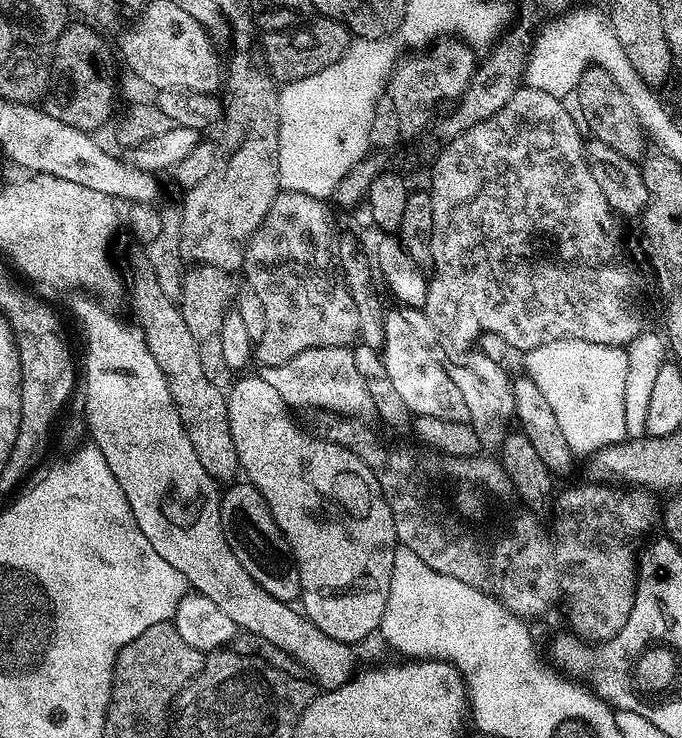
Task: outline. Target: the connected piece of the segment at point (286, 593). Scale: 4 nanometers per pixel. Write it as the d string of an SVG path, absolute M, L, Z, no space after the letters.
M236 482L225 488L228 489L223 489L220 497L220 525L230 550L234 550L234 558L242 562L242 570L246 570L266 594L285 602L295 601L300 595L300 576L296 573L292 553L283 543L275 544L270 537L260 533L260 528L276 528L268 503L253 484Z

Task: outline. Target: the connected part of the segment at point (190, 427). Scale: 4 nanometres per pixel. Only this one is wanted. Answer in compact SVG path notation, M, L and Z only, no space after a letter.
M209 380L206 382L186 382L170 390L170 398L174 398L174 406L178 410L180 420L184 423L186 434L194 446L194 454L208 475L216 482L232 482L240 472L238 454L234 446L234 438L228 425L228 402L225 393Z

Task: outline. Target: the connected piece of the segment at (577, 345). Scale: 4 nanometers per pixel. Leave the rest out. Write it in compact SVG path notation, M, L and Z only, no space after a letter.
M581 340L546 342L525 351L523 371L542 390L554 410L558 430L573 453L591 454L629 435L630 410L626 406L628 354L624 348L587 344Z

